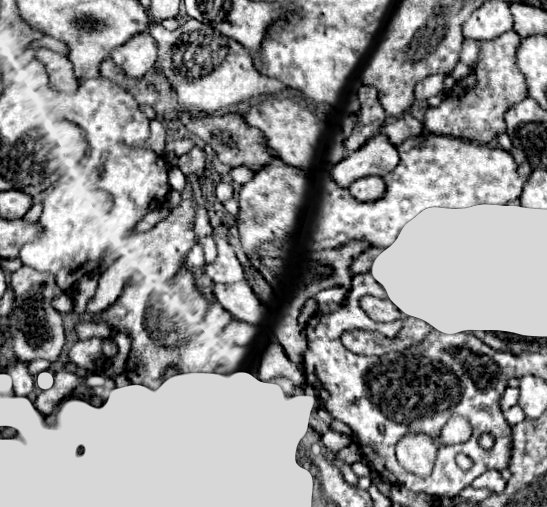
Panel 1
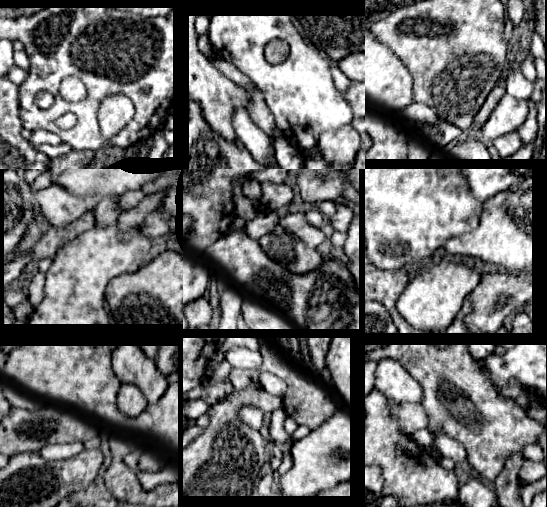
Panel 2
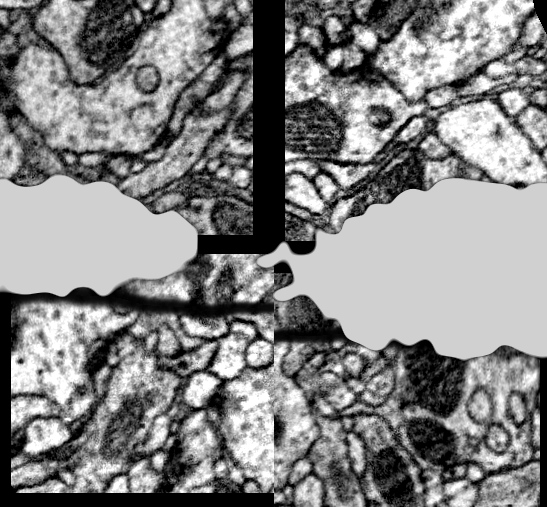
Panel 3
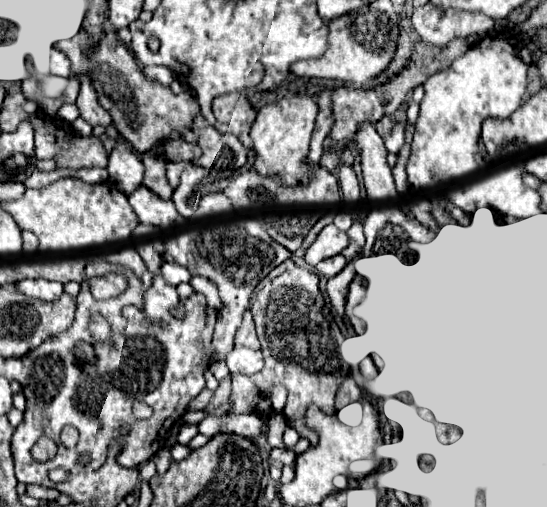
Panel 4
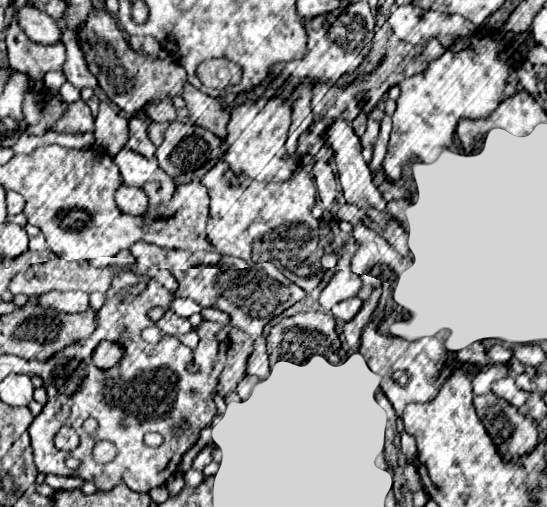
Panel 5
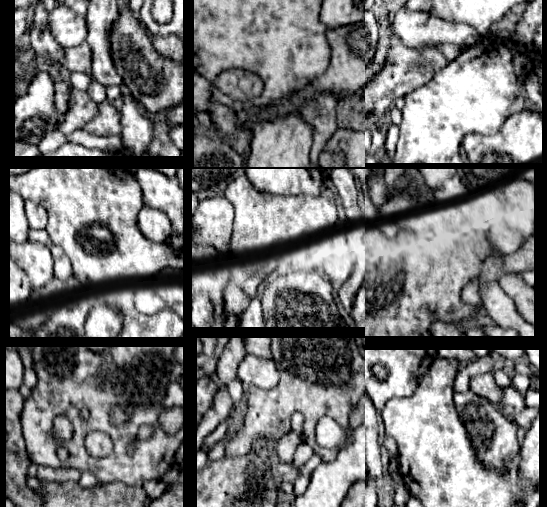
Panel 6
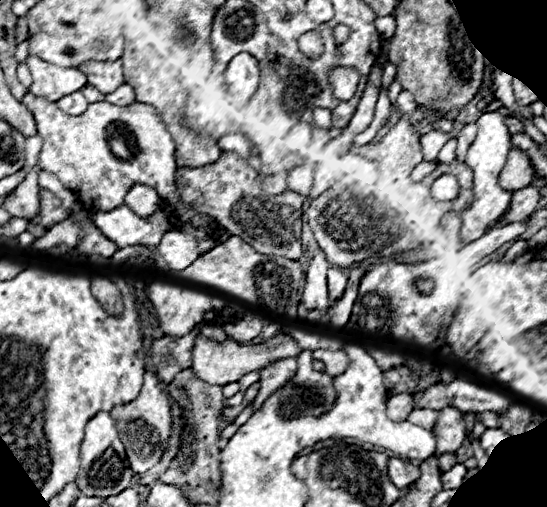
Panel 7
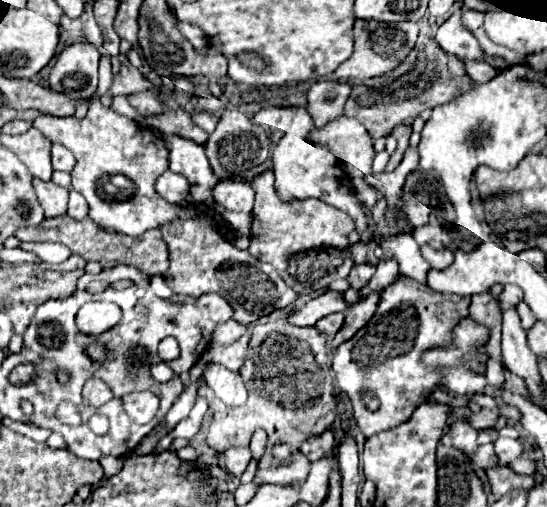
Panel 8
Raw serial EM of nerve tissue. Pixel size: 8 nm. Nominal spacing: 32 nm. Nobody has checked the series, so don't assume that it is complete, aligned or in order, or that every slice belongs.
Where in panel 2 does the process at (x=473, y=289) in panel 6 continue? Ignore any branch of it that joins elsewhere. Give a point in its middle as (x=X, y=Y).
(x=276, y=173)

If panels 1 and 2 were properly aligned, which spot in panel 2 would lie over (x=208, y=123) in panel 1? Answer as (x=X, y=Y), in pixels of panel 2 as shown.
(x=516, y=287)

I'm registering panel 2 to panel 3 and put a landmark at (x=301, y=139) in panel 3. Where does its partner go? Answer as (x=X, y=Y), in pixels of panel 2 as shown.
(x=194, y=166)

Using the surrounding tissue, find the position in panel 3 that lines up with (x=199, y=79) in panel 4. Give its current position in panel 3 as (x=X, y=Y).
(x=102, y=335)

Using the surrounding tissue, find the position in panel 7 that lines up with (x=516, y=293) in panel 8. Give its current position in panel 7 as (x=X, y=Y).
(x=396, y=419)

